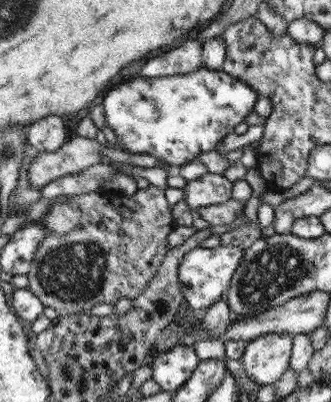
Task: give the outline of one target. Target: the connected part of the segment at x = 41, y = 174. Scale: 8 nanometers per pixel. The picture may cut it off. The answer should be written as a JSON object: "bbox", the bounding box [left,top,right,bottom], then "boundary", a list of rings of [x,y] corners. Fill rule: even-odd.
{"bbox":[29,136,118,191],"boundary":[[[80,136],[62,143],[57,152],[39,152],[36,158],[29,162],[30,187],[34,191],[40,191],[42,187],[46,187],[50,181],[58,177],[80,173],[100,161],[102,154],[118,161],[118,147],[109,144],[103,146],[96,139]]]}

